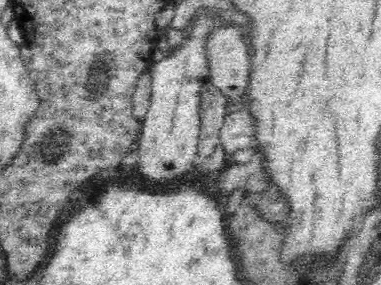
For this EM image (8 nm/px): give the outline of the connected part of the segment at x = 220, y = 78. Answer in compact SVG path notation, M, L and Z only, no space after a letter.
M220 27L207 34L203 44L203 57L207 67L206 83L219 89L221 95L225 97L225 108L228 111L241 109L243 92L245 92L249 47L245 44L245 38L242 38L242 32L240 27Z

